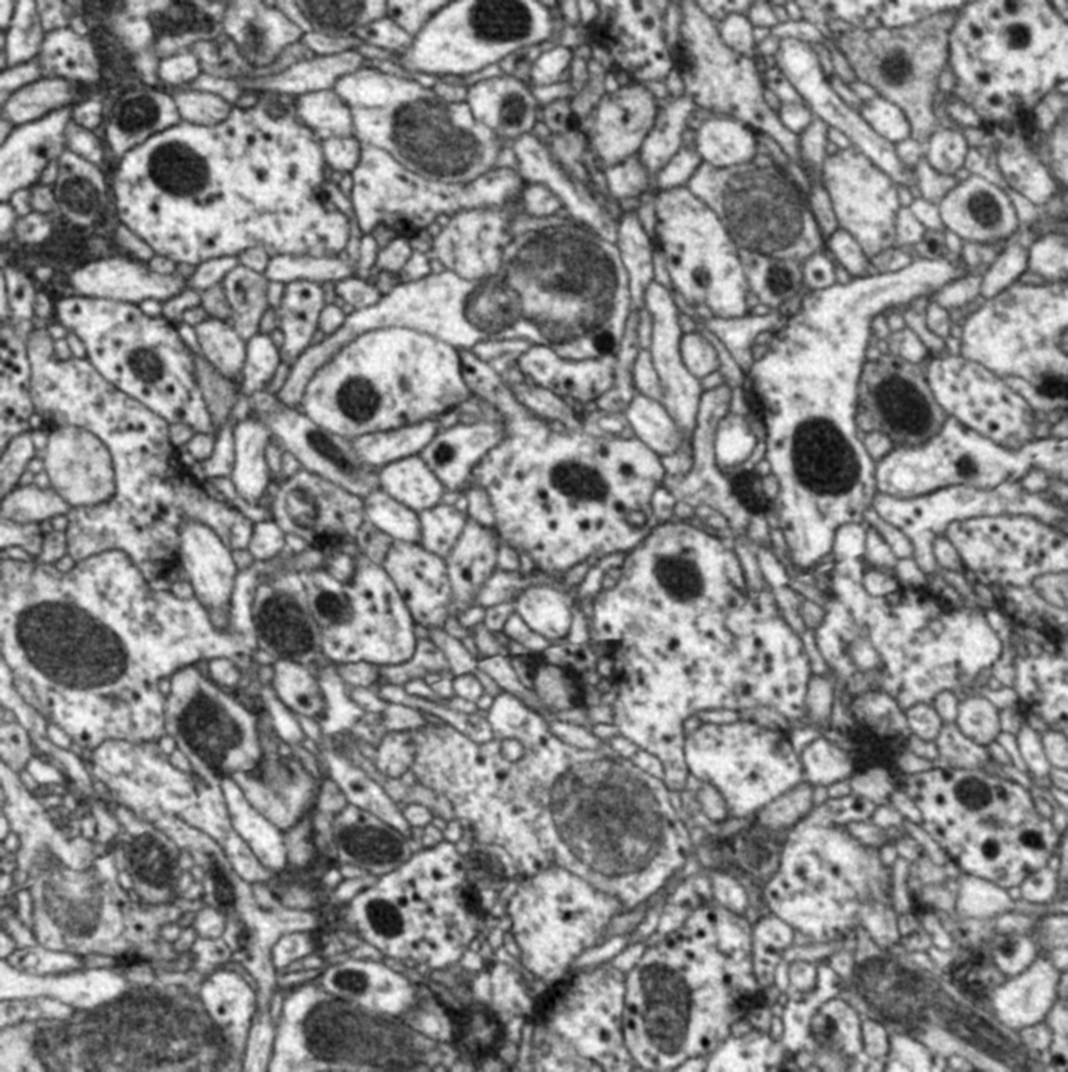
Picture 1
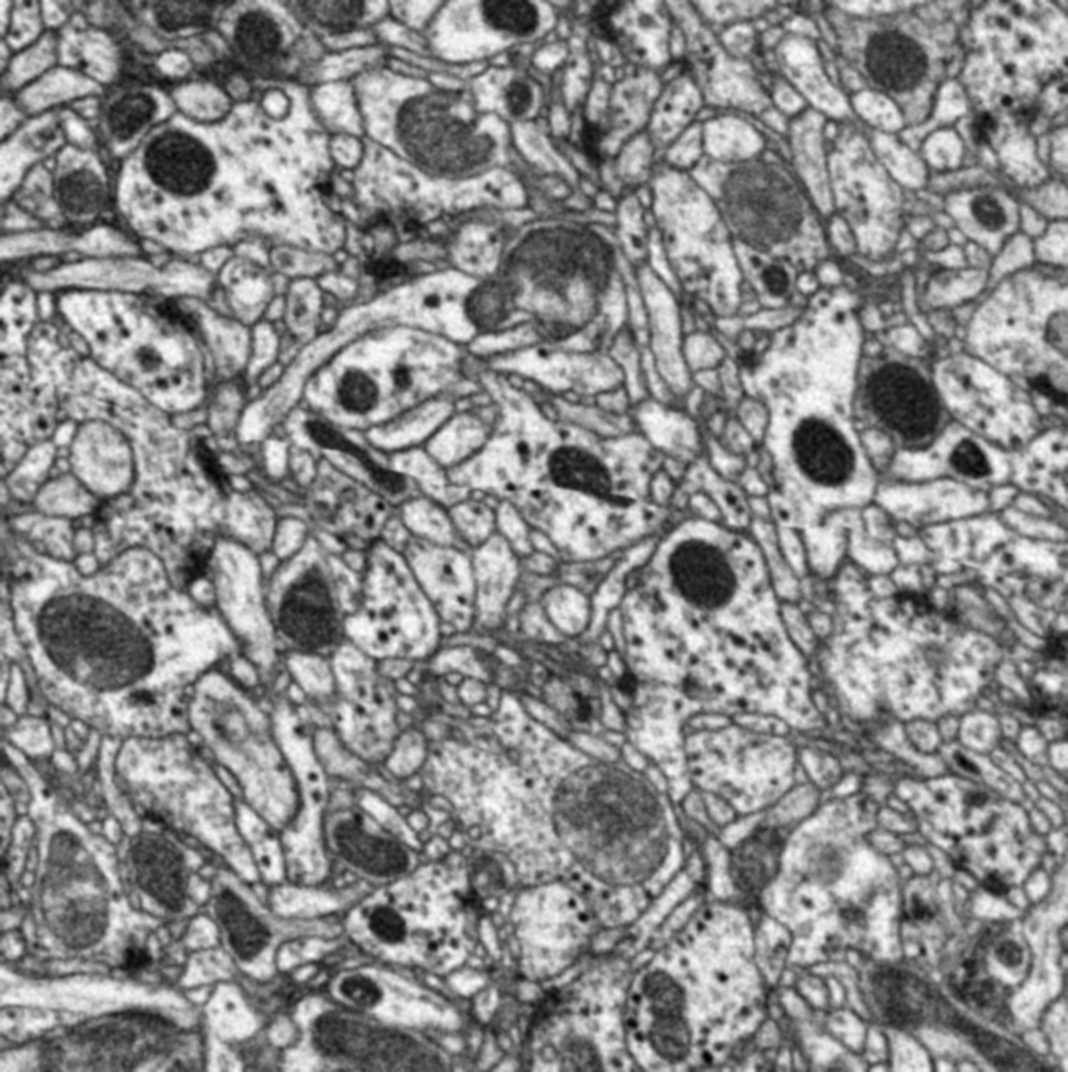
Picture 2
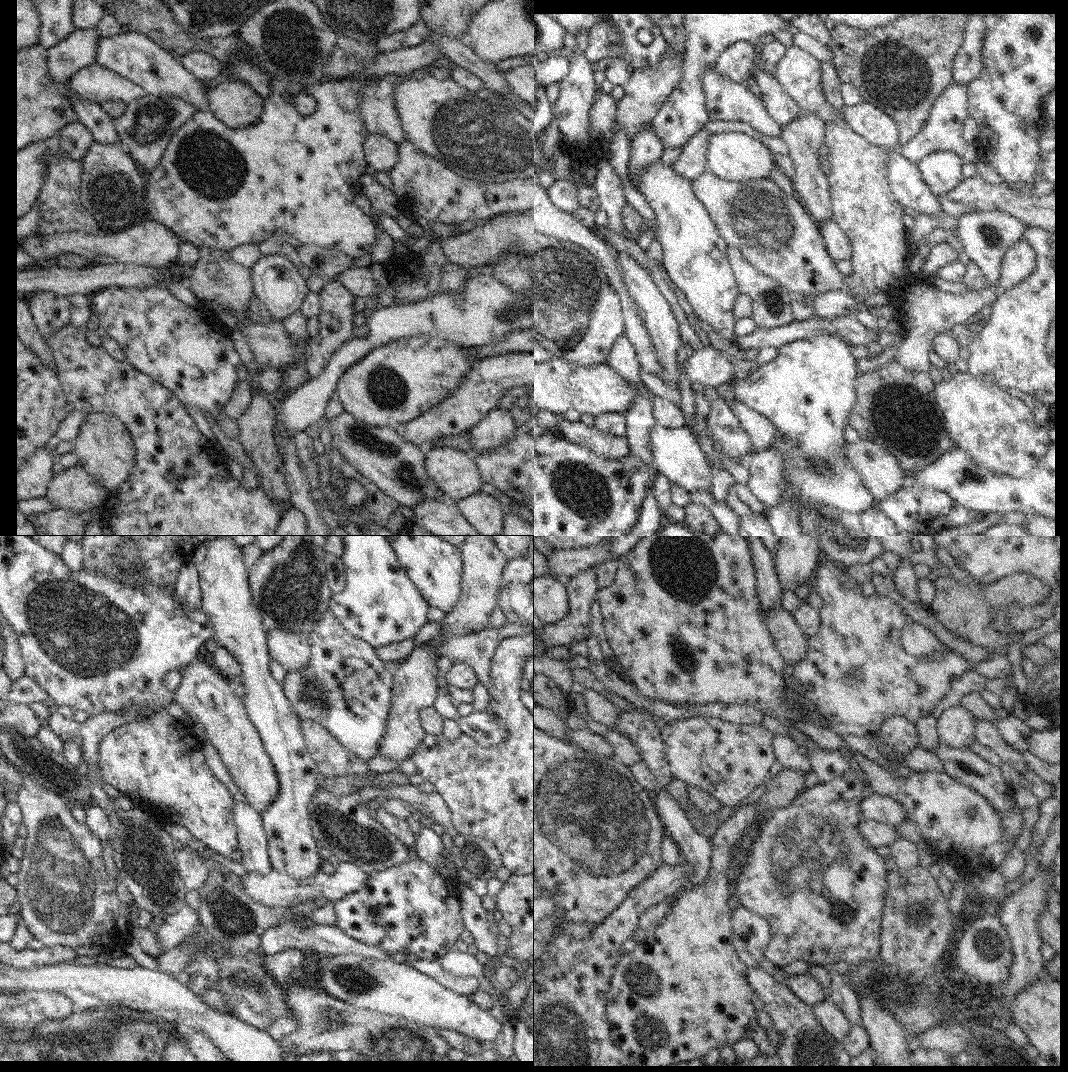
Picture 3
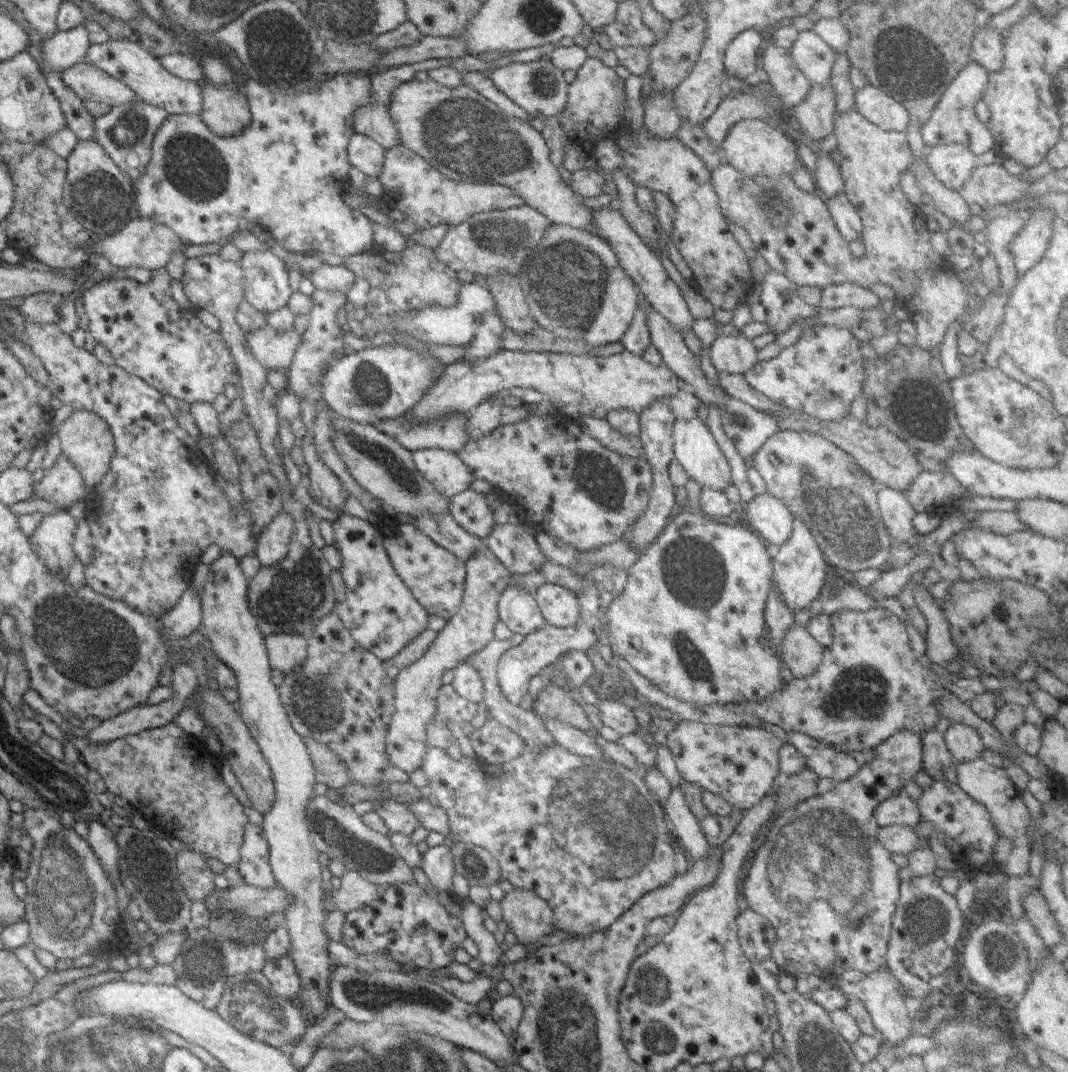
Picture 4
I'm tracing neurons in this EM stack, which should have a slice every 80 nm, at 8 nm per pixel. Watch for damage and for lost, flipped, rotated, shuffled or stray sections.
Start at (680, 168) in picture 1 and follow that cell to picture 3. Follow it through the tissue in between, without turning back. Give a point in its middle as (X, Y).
(693, 163)

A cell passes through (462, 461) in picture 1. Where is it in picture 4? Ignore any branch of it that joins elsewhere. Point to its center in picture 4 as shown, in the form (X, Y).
(485, 419)

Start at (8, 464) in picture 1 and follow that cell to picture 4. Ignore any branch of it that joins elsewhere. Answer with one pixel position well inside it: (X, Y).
(14, 485)

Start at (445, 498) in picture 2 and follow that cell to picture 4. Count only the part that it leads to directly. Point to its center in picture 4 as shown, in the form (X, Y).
(444, 469)

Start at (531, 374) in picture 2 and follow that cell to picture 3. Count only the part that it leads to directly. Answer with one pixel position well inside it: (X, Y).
(558, 386)

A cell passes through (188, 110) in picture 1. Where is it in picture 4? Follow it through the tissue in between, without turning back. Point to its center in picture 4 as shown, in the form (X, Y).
(225, 112)

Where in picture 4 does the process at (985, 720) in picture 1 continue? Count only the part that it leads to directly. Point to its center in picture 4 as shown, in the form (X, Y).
(965, 744)

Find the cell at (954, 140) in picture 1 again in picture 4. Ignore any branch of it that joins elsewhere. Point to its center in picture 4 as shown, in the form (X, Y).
(952, 165)

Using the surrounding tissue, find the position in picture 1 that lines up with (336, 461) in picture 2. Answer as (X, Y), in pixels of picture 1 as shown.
(313, 463)

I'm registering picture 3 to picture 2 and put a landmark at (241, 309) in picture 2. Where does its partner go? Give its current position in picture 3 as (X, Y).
(270, 310)

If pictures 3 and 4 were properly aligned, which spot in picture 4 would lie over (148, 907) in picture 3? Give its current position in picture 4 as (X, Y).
(150, 918)

